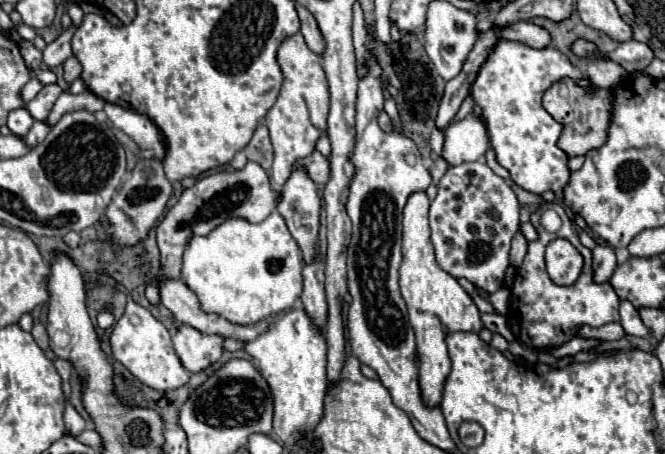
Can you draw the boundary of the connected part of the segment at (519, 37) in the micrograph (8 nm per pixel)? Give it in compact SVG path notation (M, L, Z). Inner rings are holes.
M515 21L507 27L503 27L503 31L499 31L499 35L503 39L521 41L521 43L527 43L527 45L537 47L537 49L549 45L549 33L533 23L527 23L527 21Z

